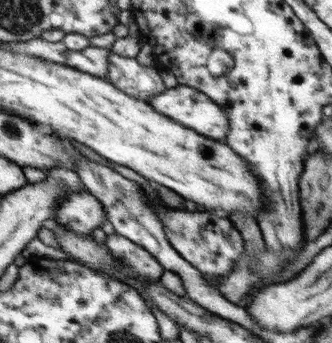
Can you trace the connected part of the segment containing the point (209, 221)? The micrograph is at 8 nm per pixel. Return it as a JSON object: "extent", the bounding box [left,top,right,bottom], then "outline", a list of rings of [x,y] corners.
{"extent":[156,210,243,277],"outline":[[[156,210],[164,222],[164,232],[170,245],[203,275],[220,277],[227,275],[243,252],[243,238],[239,230],[226,216],[214,216],[210,212],[184,212],[184,210]]]}

